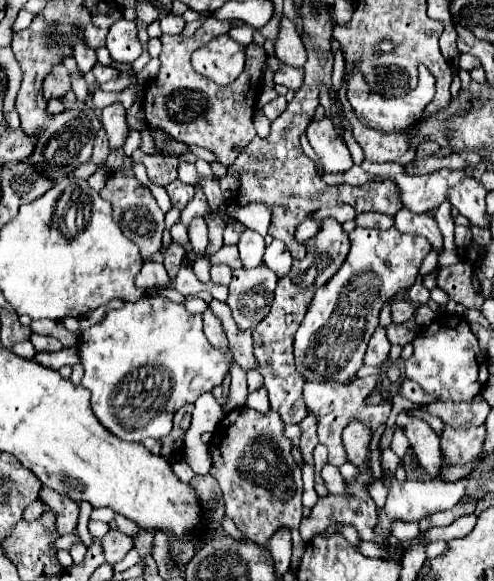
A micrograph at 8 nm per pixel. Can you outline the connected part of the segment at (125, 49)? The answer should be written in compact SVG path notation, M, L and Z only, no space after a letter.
M127 19L113 23L107 35L107 49L115 61L131 65L141 55L141 43L135 23Z

